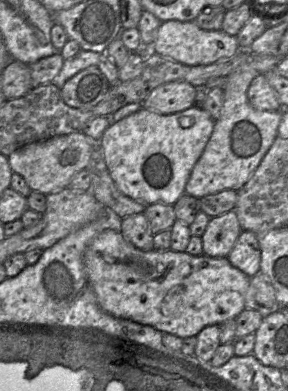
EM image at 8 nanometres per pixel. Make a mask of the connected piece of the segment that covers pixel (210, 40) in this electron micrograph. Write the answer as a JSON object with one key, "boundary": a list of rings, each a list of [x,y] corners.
{"boundary":[[[169,20],[162,22],[152,45],[152,51],[186,65],[208,65],[231,58],[240,50],[236,36],[222,30],[203,30],[195,21]]]}

